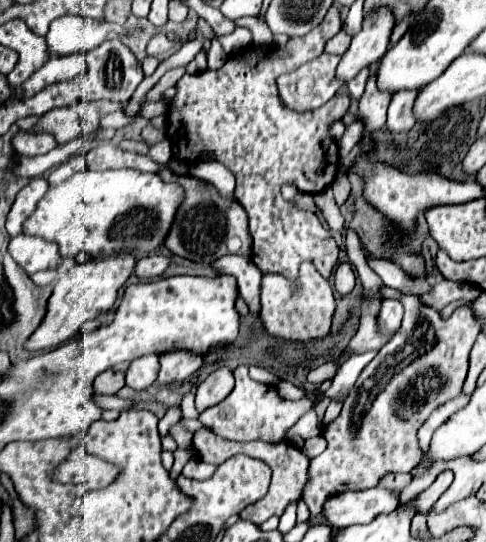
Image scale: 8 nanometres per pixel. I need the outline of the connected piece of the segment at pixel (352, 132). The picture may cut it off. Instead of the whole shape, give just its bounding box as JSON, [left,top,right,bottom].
[338,120,362,158]

